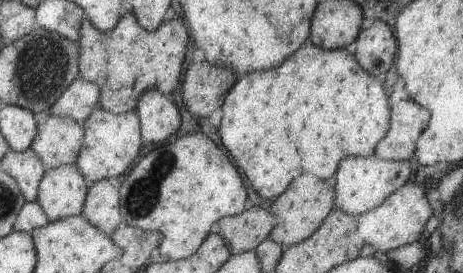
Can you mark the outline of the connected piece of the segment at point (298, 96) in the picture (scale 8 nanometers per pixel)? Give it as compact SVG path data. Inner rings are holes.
M307 42L276 68L238 76L224 96L218 135L223 149L234 159L236 168L246 176L256 194L274 200L284 192L292 178L302 172L310 172L318 180L325 181L334 176L340 158L371 156L376 144L388 132L388 99L381 79L360 68L350 52L319 48Z

